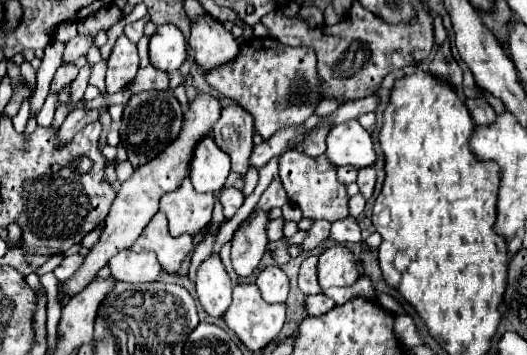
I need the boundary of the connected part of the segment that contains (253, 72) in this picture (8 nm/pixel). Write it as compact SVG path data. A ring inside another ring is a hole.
M273 37L249 39L231 67L219 67L219 71L211 71L205 79L221 95L253 115L255 131L263 139L269 139L277 129L301 125L315 113L321 101L321 79L315 53L309 47L287 47Z

